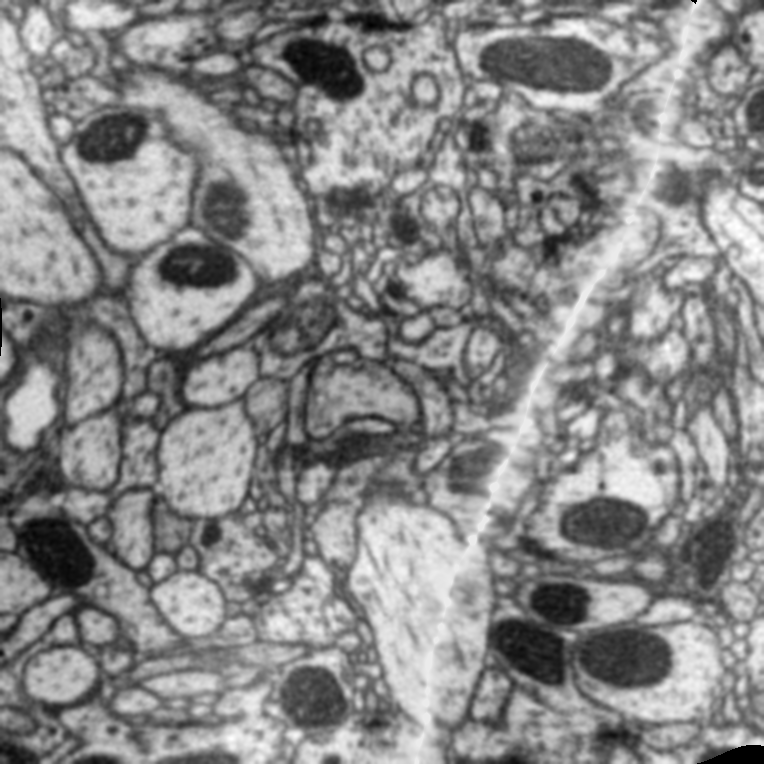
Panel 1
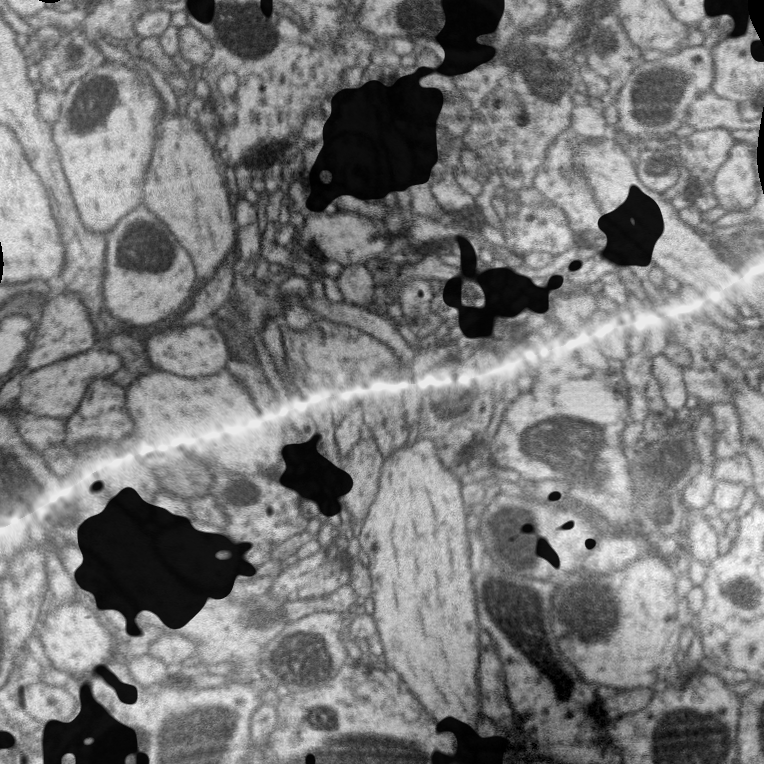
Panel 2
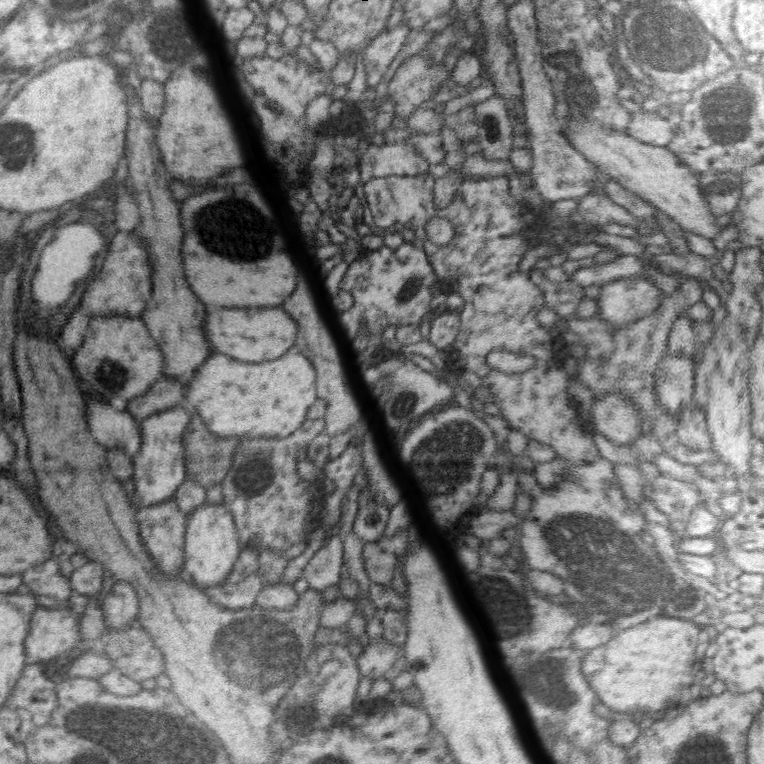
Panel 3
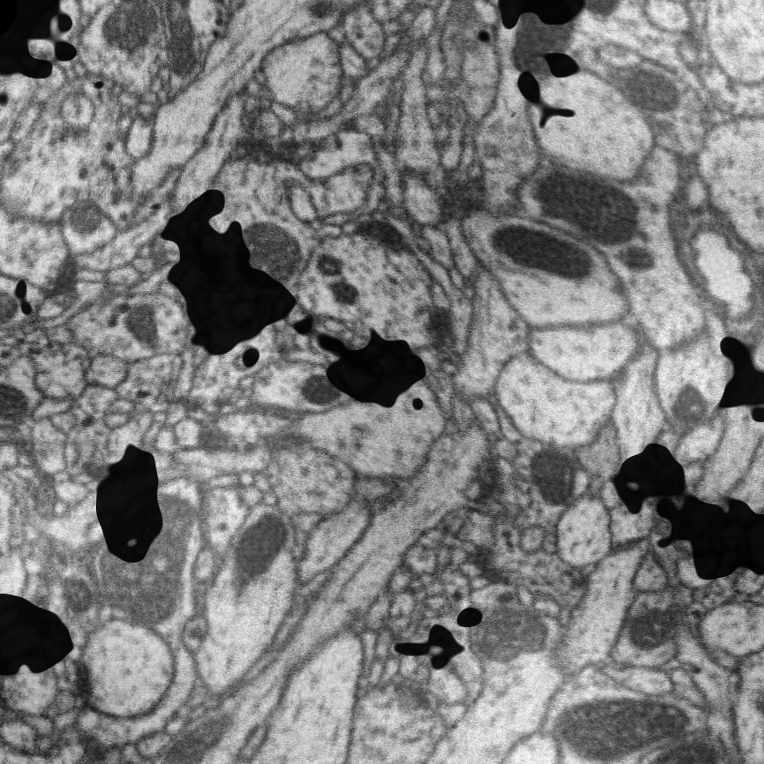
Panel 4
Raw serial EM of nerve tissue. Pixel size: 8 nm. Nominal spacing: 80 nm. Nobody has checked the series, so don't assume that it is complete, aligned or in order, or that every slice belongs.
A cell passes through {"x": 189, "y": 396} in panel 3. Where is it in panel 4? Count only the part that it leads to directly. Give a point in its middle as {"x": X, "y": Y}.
{"x": 542, "y": 406}

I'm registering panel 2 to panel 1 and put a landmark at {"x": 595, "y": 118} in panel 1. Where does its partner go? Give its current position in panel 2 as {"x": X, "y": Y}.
{"x": 497, "y": 82}

